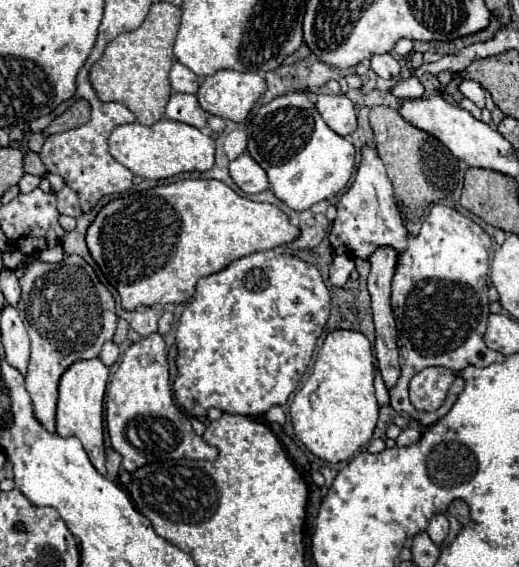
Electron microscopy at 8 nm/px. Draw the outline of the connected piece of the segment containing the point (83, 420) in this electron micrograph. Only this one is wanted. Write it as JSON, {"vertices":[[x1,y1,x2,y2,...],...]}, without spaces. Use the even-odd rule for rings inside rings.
{"vertices":[[80,359,72,363,58,383,58,407,56,407,56,433,62,437,78,437,92,461,92,465,106,475,104,467,104,427,102,427,102,401,108,383,108,367,98,359]]}

